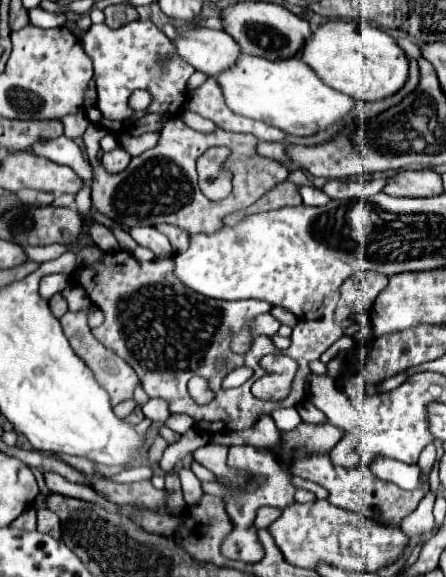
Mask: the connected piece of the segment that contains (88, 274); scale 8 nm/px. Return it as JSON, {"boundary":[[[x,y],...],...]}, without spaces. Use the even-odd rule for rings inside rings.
{"boundary":[[[116,250],[106,252],[104,260],[96,264],[96,268],[76,268],[74,282],[86,290],[88,298],[94,298],[94,304],[102,310],[104,322],[98,328],[92,328],[92,334],[100,344],[108,350],[116,352],[124,358],[138,374],[144,392],[150,398],[162,398],[170,404],[170,412],[184,412],[196,420],[196,426],[218,426],[226,430],[246,430],[250,428],[264,412],[270,414],[276,406],[296,406],[304,398],[304,378],[310,372],[308,364],[318,360],[340,336],[344,330],[330,318],[322,320],[300,320],[292,332],[292,344],[286,350],[274,346],[268,336],[258,336],[252,344],[248,354],[234,354],[230,350],[230,338],[236,330],[242,328],[246,316],[258,316],[260,312],[268,312],[272,306],[260,300],[240,300],[240,302],[226,302],[226,300],[212,300],[184,288],[180,280],[174,276],[172,258],[164,260],[148,260],[140,262],[134,258],[132,252]],[[266,354],[284,354],[296,360],[298,372],[290,388],[290,396],[286,400],[266,402],[252,396],[252,384],[264,376],[266,372],[260,368],[260,358]],[[218,360],[224,360],[224,368],[216,368]],[[236,366],[250,366],[256,374],[246,384],[222,390],[222,376],[226,370]],[[192,376],[204,376],[210,382],[210,388],[216,392],[216,398],[200,408],[188,394],[186,384]]]}

